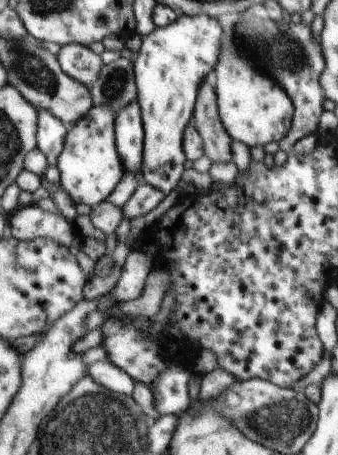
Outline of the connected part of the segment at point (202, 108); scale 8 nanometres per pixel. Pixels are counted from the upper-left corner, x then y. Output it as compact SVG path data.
M206 81L199 86L194 106L194 120L194 126L203 140L205 156L212 163L231 161L232 138L219 118L216 92Z

